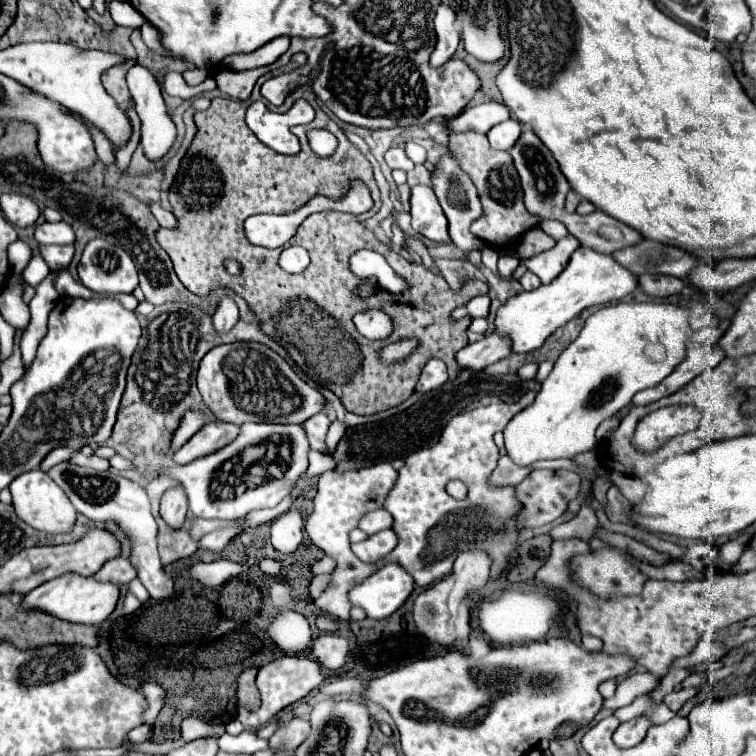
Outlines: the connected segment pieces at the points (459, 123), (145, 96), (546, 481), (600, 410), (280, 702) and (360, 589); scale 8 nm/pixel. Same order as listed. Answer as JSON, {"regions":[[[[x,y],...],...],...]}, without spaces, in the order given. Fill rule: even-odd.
{"regions":[[[[487,101],[483,105],[465,107],[455,119],[445,119],[441,125],[445,133],[461,133],[461,131],[487,133],[489,127],[501,123],[503,119],[509,119],[509,109],[501,103]]],[[[131,67],[127,71],[127,85],[129,85],[131,97],[135,99],[137,115],[141,119],[141,145],[143,145],[145,157],[155,163],[155,161],[159,161],[161,157],[165,157],[171,151],[171,147],[173,147],[173,143],[177,139],[175,123],[171,121],[171,117],[167,113],[160,83],[157,83],[157,79],[153,77],[153,73],[147,67]]],[[[533,469],[527,479],[523,479],[515,487],[515,499],[519,501],[521,509],[513,515],[519,529],[533,529],[547,525],[561,517],[569,505],[569,501],[577,499],[581,491],[581,477],[573,471],[549,471],[549,469]]],[[[617,303],[597,309],[581,329],[579,337],[559,355],[549,377],[541,383],[541,391],[535,401],[517,413],[505,427],[505,449],[513,463],[531,467],[537,461],[561,459],[583,451],[591,451],[597,445],[595,431],[611,415],[619,413],[631,403],[633,395],[661,383],[685,355],[685,339],[689,337],[687,325],[689,313],[683,307],[671,303]]],[[[281,657],[281,659],[275,659],[275,661],[263,665],[259,669],[259,675],[257,675],[257,681],[255,681],[257,689],[261,693],[261,707],[255,713],[239,713],[239,721],[247,729],[257,729],[259,725],[273,719],[281,709],[289,707],[291,703],[305,697],[309,691],[317,689],[323,683],[323,679],[325,679],[323,671],[319,669],[319,665],[313,659],[307,659],[307,657]]],[[[387,565],[361,585],[355,585],[349,591],[349,601],[353,607],[361,607],[369,619],[385,619],[405,603],[413,587],[413,577],[407,571],[397,565]]]]}

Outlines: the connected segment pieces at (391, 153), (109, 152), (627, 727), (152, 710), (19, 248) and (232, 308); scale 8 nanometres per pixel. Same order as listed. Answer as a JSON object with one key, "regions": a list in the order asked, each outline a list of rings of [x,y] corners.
{"regions":[[[[391,147],[387,153],[385,153],[385,161],[389,167],[395,167],[395,169],[403,169],[403,171],[411,171],[413,169],[413,161],[405,155],[403,147]]],[[[76,114],[77,117],[81,117],[89,130],[91,131],[91,135],[93,137],[93,142],[95,143],[95,150],[98,158],[103,162],[107,163],[107,165],[113,163],[115,156],[113,154],[112,146],[105,135],[97,129],[91,122],[87,121],[84,117],[79,114]]],[[[641,715],[641,717],[635,717],[627,723],[621,723],[617,727],[617,731],[613,733],[613,743],[617,747],[633,747],[637,743],[641,743],[641,739],[647,735],[649,727],[651,727],[651,719],[647,715]]],[[[141,685],[139,689],[148,703],[147,709],[143,711],[143,721],[151,726],[163,708],[166,693],[159,685]]],[[[15,241],[9,245],[9,263],[13,273],[21,273],[31,259],[31,247],[25,241]]],[[[225,295],[219,299],[219,303],[215,305],[215,313],[213,313],[213,325],[217,331],[227,331],[235,325],[235,321],[239,319],[239,309],[235,305],[235,301]]]]}

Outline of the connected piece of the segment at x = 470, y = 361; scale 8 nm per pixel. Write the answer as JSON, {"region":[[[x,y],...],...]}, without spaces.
{"region":[[[489,333],[477,343],[469,343],[461,351],[457,351],[455,361],[459,361],[461,371],[483,371],[485,367],[493,365],[495,361],[509,355],[509,343],[505,339],[497,339],[497,335]]]}

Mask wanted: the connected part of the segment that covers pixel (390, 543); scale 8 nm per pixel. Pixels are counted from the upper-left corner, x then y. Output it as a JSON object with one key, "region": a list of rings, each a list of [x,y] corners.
{"region":[[[385,529],[385,531],[379,531],[379,533],[367,537],[361,543],[353,543],[351,549],[361,561],[373,563],[379,557],[385,557],[389,551],[393,551],[395,545],[397,545],[397,537],[393,535],[391,529]]]}

